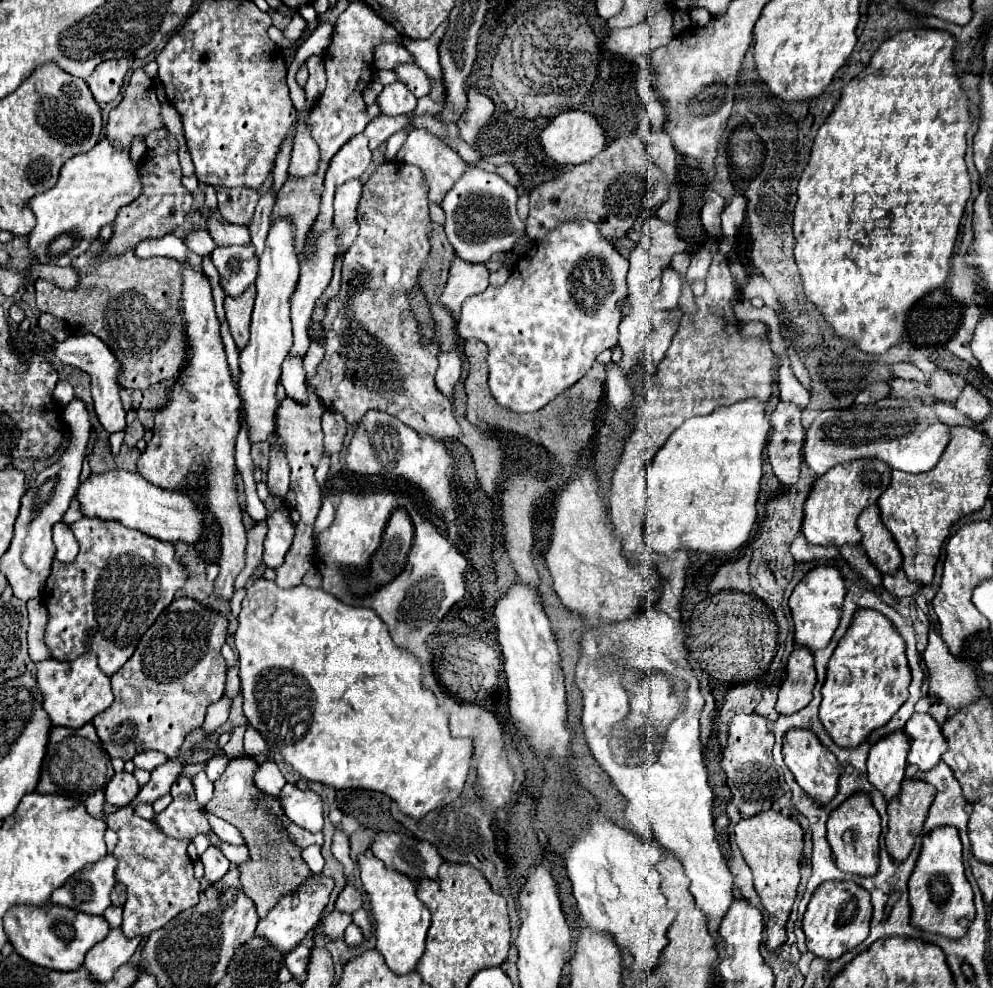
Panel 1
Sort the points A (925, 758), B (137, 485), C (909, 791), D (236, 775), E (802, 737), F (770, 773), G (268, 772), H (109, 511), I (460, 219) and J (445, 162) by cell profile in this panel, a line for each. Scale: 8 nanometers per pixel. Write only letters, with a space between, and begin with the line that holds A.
A
B H
C
D
E
F
G
I
J

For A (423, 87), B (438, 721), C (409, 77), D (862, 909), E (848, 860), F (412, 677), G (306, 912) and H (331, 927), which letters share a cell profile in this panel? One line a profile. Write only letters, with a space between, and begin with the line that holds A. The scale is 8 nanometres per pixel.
A C
B F
D
E
G
H

